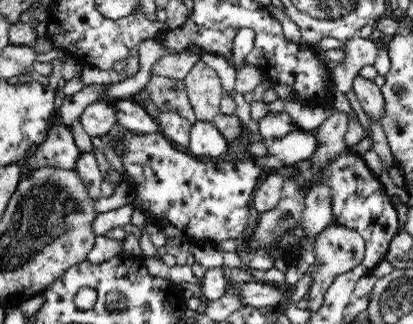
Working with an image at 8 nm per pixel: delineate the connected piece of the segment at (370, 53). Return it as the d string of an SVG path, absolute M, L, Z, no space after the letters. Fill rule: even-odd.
M355 36L344 44L344 58L330 72L331 80L337 90L351 92L352 82L363 66L374 66L379 56L378 45L371 39Z

